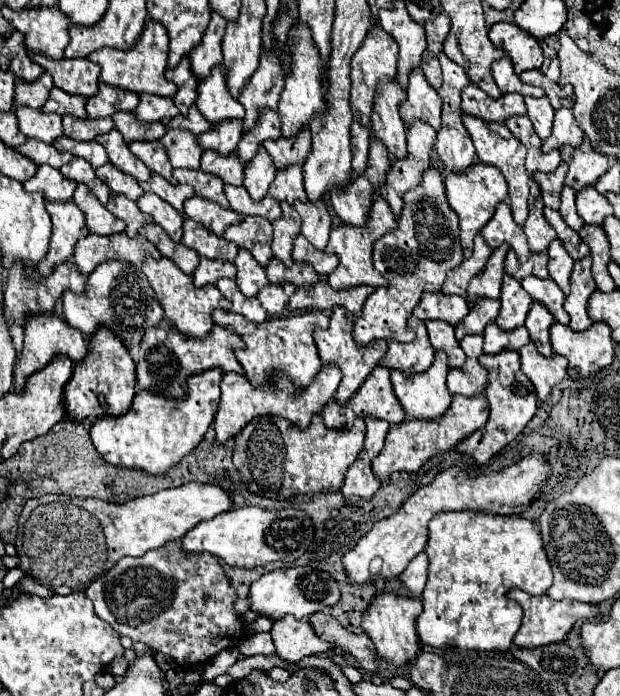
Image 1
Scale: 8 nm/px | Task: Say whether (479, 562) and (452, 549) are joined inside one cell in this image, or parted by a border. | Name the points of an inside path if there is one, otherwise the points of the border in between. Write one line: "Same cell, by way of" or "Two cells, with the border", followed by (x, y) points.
Same cell, by way of (466, 549)

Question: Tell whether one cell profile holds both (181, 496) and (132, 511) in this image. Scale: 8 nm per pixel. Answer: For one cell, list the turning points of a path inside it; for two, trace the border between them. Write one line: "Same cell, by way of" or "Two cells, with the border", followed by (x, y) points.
Same cell, by way of (156, 512)

